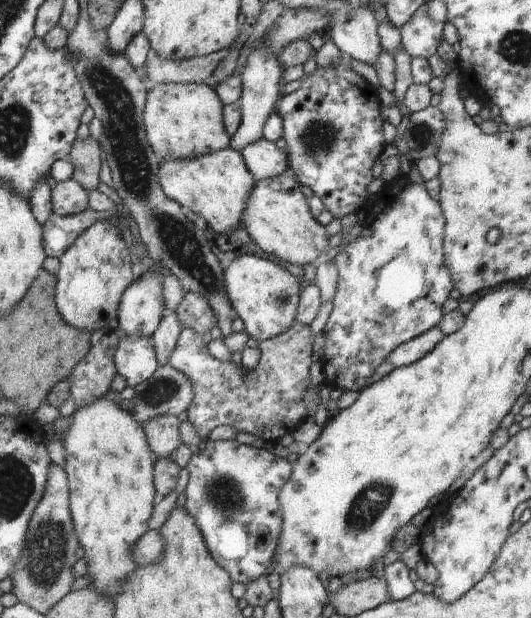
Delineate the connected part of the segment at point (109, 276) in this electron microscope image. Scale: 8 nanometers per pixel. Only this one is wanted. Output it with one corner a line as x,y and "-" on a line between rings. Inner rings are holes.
98,221
90,228
80,233
76,242
65,250
65,253
59,258
60,269
56,276
55,303
57,311
62,318
75,329
81,331
90,331
106,329
112,327
112,322
117,322
117,310
125,290
132,283
133,279
131,254
128,246
121,235
118,225
113,225
108,221

